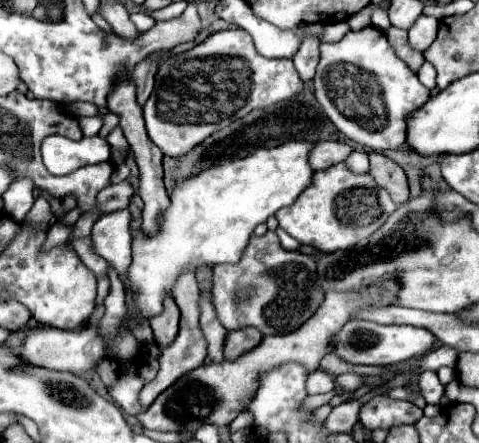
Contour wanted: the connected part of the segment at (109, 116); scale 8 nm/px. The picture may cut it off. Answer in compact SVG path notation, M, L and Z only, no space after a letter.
M108 112L103 116L103 126L99 132L99 136L106 138L108 134L119 124L119 117L112 113Z

